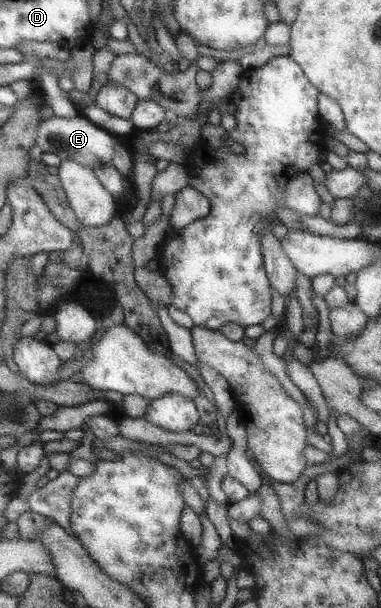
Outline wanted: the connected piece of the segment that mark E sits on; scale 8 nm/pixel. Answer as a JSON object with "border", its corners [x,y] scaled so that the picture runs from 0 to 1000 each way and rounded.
{"border":[[[213,188],[189,196],[152,194],[142,189],[126,197],[108,197],[89,237],[110,245],[110,252],[134,250],[152,255],[163,265],[194,265],[247,280],[262,268],[297,270],[299,248],[315,240],[315,230],[304,227],[304,222],[255,207]]]}

